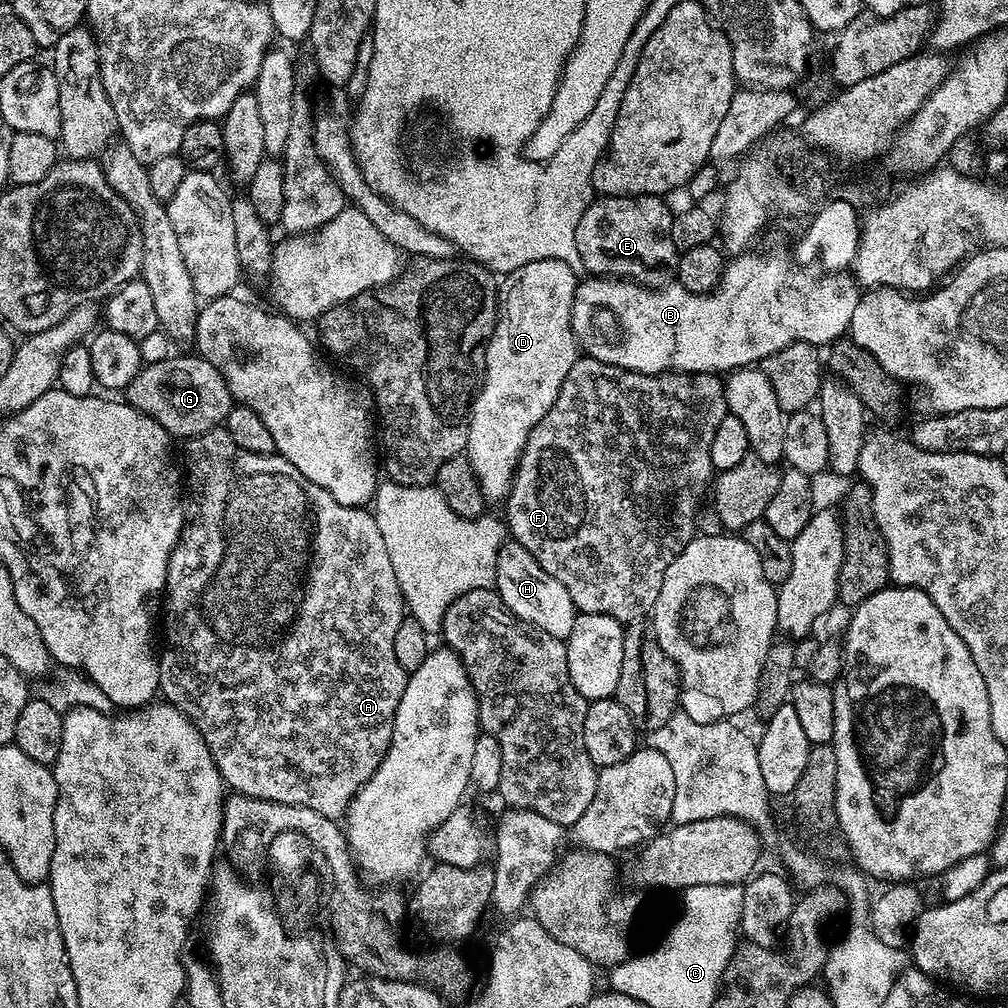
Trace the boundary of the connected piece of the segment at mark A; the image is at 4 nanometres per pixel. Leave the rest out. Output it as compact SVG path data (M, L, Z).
M223 426L189 439L186 446L186 492L192 495L192 508L190 504L190 515L168 563L168 650L163 667L167 703L180 709L200 731L200 737L206 742L225 785L235 793L272 803L308 807L328 817L343 817L360 788L378 770L391 746L392 723L409 677L394 652L395 631L406 617L404 596L391 568L390 558L385 555L378 522L373 513L363 507L342 506L342 502L322 490L322 486L314 486L306 474L298 471L283 456L259 456L250 454L250 450L242 450L242 446L230 438L227 428Z

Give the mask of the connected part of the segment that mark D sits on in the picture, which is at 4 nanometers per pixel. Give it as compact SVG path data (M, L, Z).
M558 260L526 262L526 266L518 266L518 270L507 273L498 288L496 325L486 350L484 379L472 401L466 449L470 466L474 466L474 474L488 502L507 501L528 436L532 428L542 422L550 406L554 406L558 390L562 390L562 382L566 382L567 368L574 366L578 358L578 341L570 326L569 313L560 312L556 305L560 300L560 272L562 265Z

